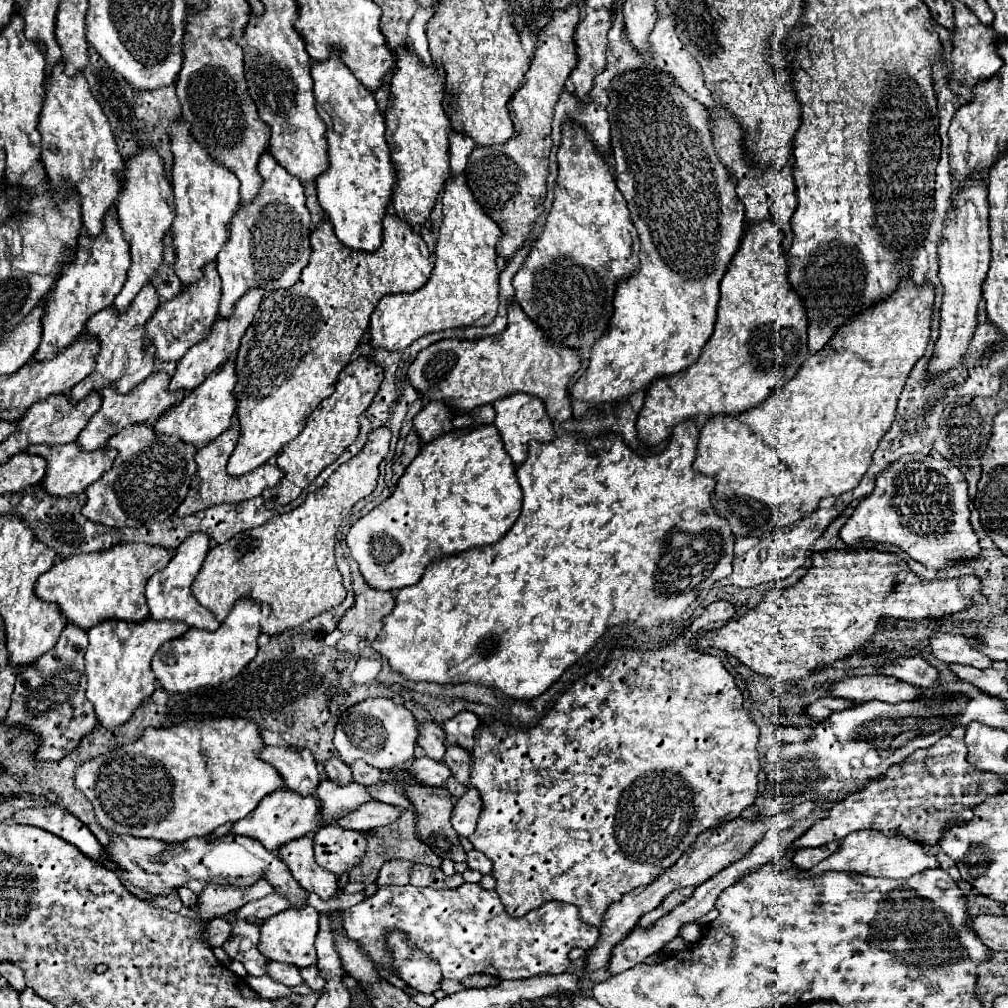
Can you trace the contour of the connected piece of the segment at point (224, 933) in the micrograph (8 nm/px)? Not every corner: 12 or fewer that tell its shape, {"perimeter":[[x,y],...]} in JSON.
{"perimeter":[[224,917],[210,921],[206,935],[220,947],[232,935],[232,923]]}

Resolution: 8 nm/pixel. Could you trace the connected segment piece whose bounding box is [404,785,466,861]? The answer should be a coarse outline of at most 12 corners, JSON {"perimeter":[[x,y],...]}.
{"perimeter":[[410,785],[416,831],[438,855],[466,861],[446,787]]}

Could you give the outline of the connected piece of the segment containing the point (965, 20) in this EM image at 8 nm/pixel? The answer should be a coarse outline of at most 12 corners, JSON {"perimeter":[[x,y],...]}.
{"perimeter":[[954,1],[950,87],[964,99],[1000,65],[996,33]]}

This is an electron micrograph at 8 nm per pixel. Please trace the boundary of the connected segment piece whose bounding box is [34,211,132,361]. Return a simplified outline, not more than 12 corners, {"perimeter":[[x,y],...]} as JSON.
{"perimeter":[[116,211],[46,297],[36,361],[82,337],[122,291],[130,245]]}

